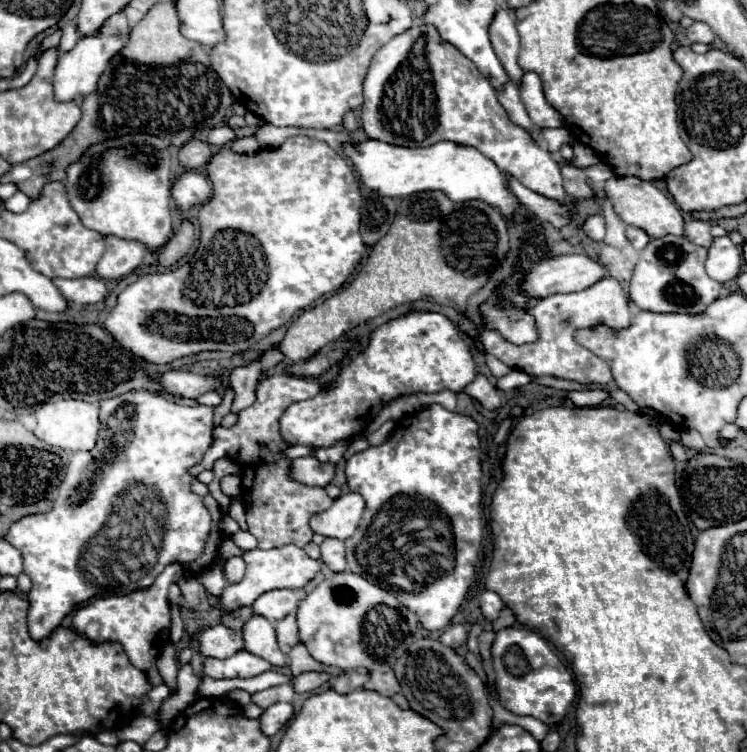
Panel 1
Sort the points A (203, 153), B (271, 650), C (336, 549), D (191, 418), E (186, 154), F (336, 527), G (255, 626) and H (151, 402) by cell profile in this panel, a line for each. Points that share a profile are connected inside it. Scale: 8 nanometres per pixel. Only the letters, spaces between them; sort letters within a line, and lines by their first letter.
A E
B G
C
D H
F

